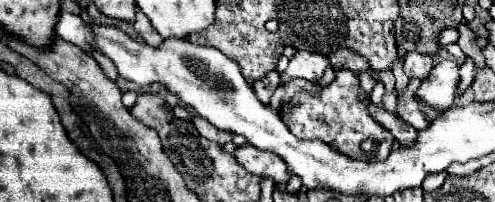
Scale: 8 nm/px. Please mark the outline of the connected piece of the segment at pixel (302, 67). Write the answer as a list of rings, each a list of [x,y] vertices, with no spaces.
[[[297,51],[293,55],[293,59],[289,61],[289,67],[285,73],[291,79],[301,77],[307,81],[319,81],[323,77],[325,67],[327,67],[327,59],[323,55],[309,53],[309,51]]]

